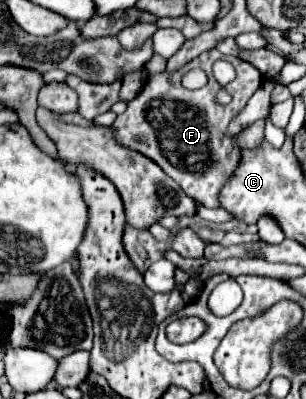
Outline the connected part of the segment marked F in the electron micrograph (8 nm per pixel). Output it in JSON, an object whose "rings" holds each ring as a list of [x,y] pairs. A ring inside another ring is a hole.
{"rings":[[[212,50],[204,52],[202,56],[172,74],[160,72],[150,76],[144,82],[140,94],[128,102],[128,108],[110,126],[112,138],[120,146],[140,152],[146,158],[154,160],[174,182],[180,184],[180,188],[190,198],[202,202],[208,208],[218,208],[218,190],[226,182],[226,176],[230,176],[230,172],[234,172],[234,168],[238,166],[240,146],[236,144],[236,138],[226,138],[228,122],[244,108],[248,98],[256,92],[256,86],[260,86],[260,72],[254,70],[252,64],[246,64],[244,60],[238,60],[234,56],[224,58],[236,68],[236,78],[226,86],[232,96],[232,102],[228,106],[218,106],[214,102],[220,84],[214,80],[212,74]],[[192,68],[202,68],[208,74],[208,84],[200,90],[186,90],[180,84],[180,78]],[[138,134],[146,136],[144,144],[134,140]]]}

